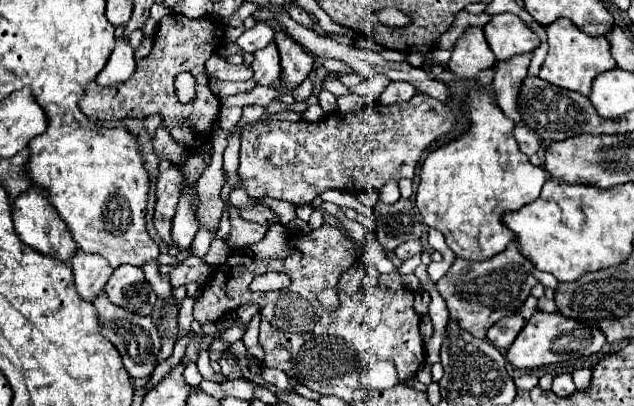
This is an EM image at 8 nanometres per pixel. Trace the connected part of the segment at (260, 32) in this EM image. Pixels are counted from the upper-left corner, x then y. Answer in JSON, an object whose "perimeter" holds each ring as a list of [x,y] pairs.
{"perimeter":[[[256,23],[252,29],[246,29],[246,31],[236,39],[236,43],[240,45],[242,51],[254,53],[254,51],[266,47],[272,39],[274,39],[272,27],[266,25],[266,23]]]}

